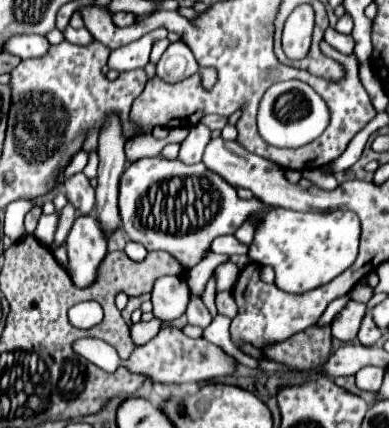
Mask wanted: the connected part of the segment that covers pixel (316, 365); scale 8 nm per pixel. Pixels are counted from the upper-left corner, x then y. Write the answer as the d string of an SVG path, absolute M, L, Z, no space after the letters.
M309 326L303 332L293 334L281 344L267 344L261 348L267 360L285 364L297 372L319 370L331 356L331 326Z

